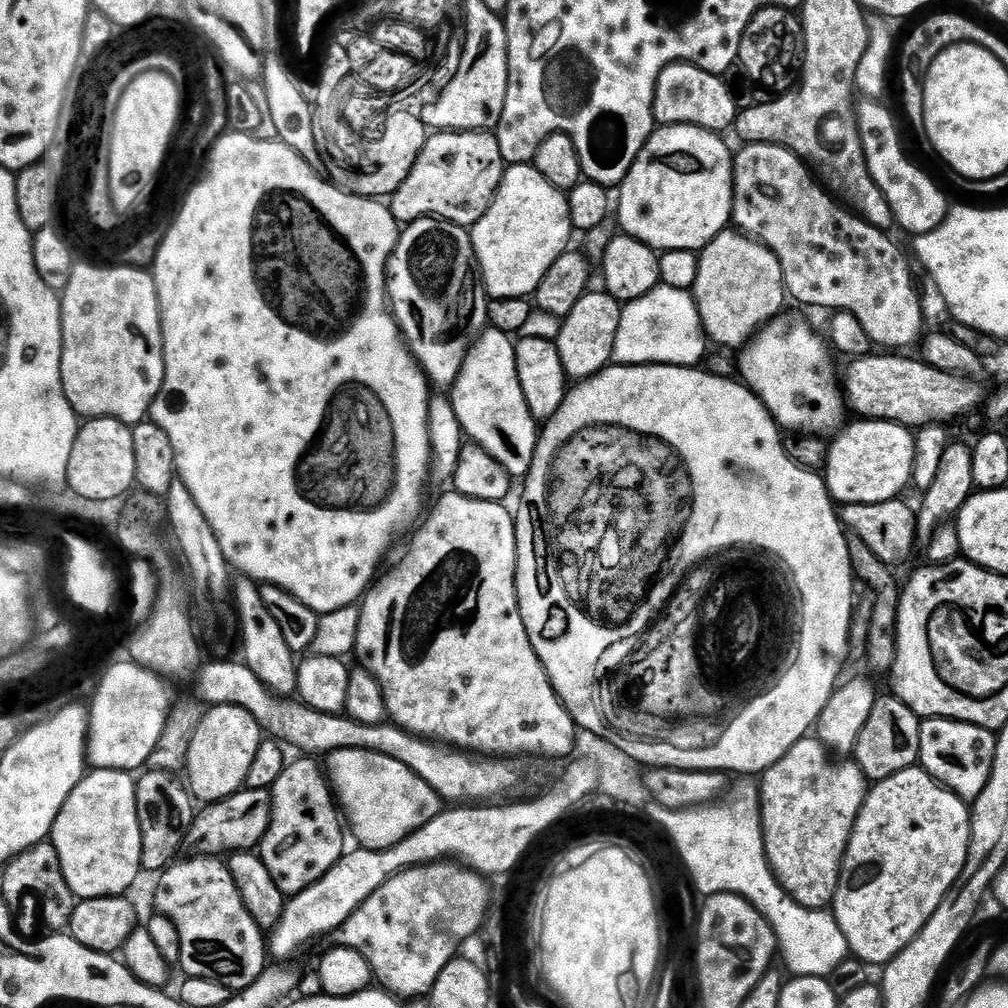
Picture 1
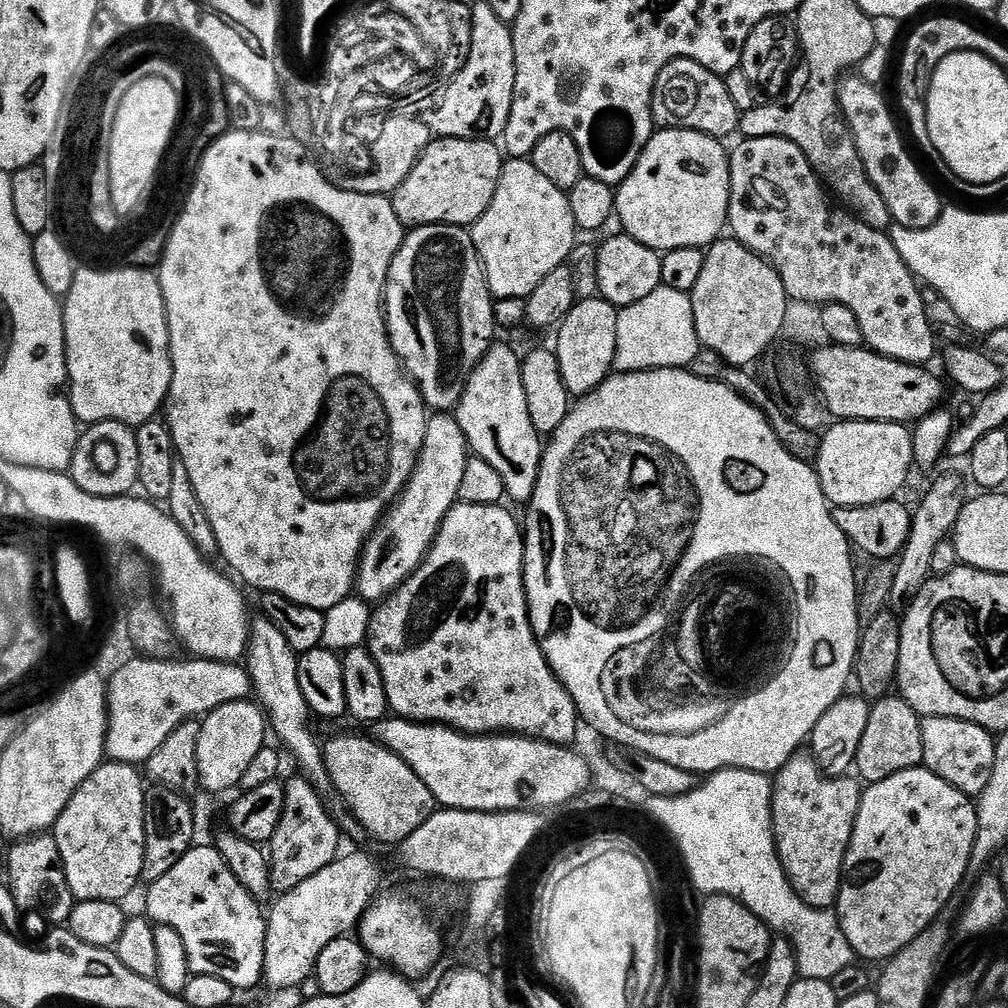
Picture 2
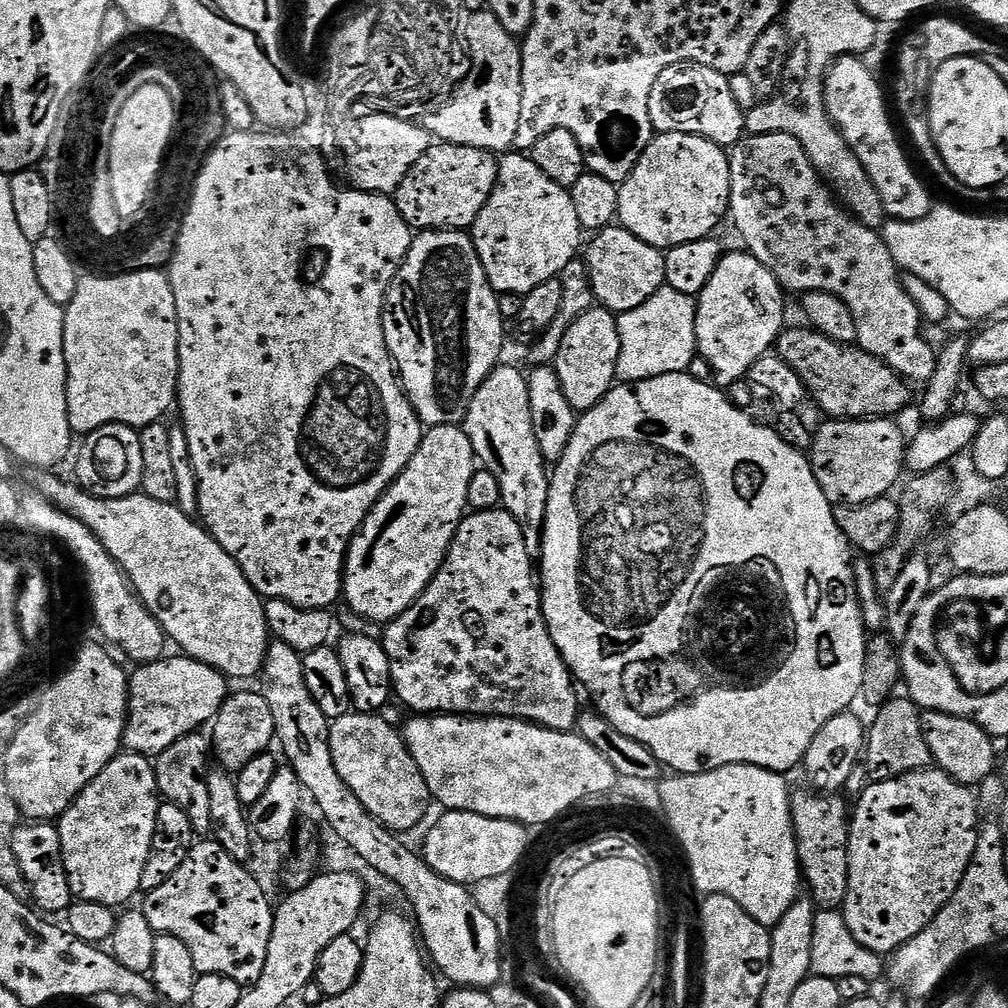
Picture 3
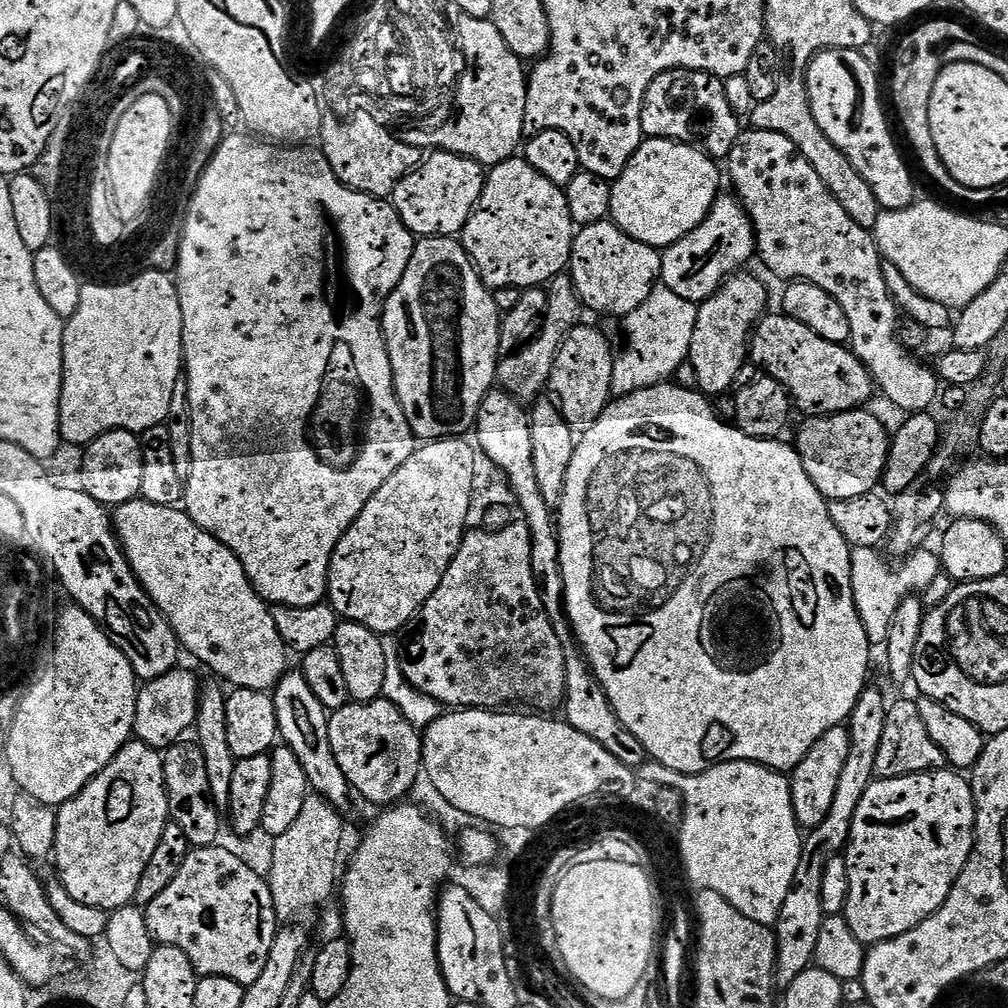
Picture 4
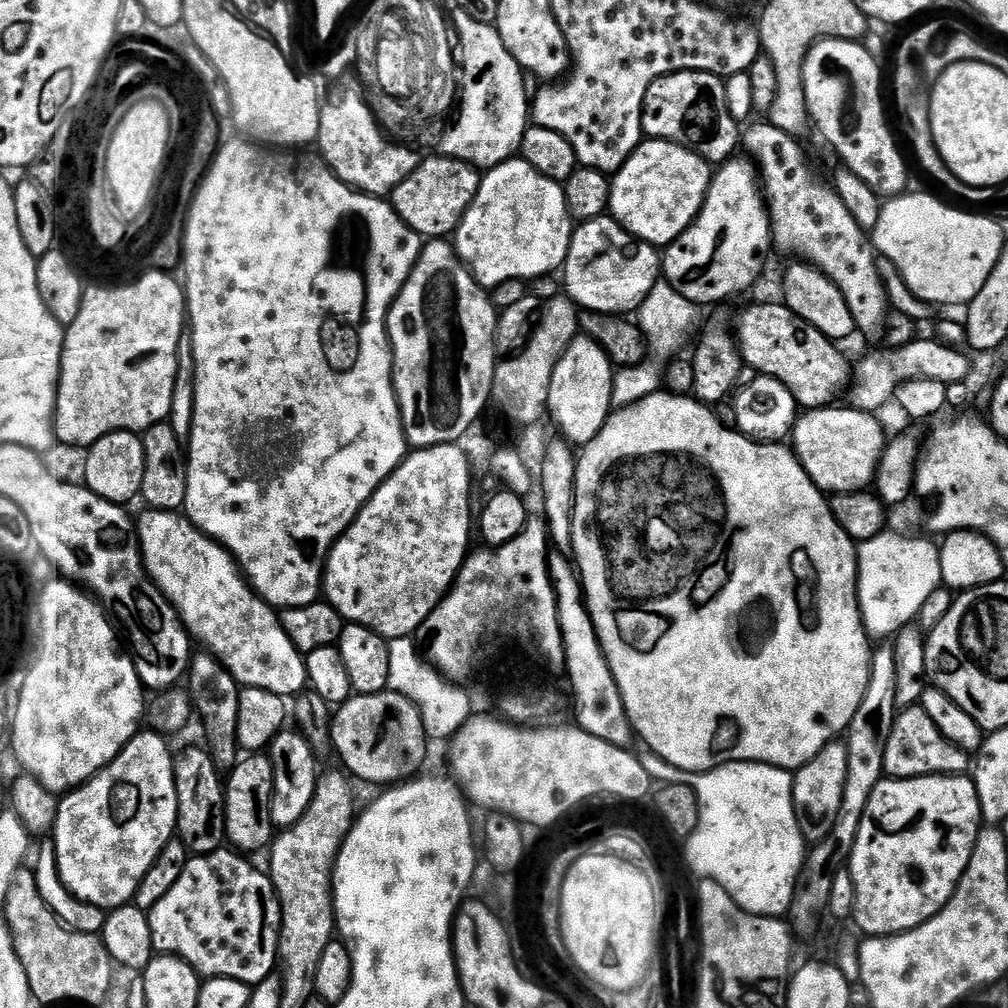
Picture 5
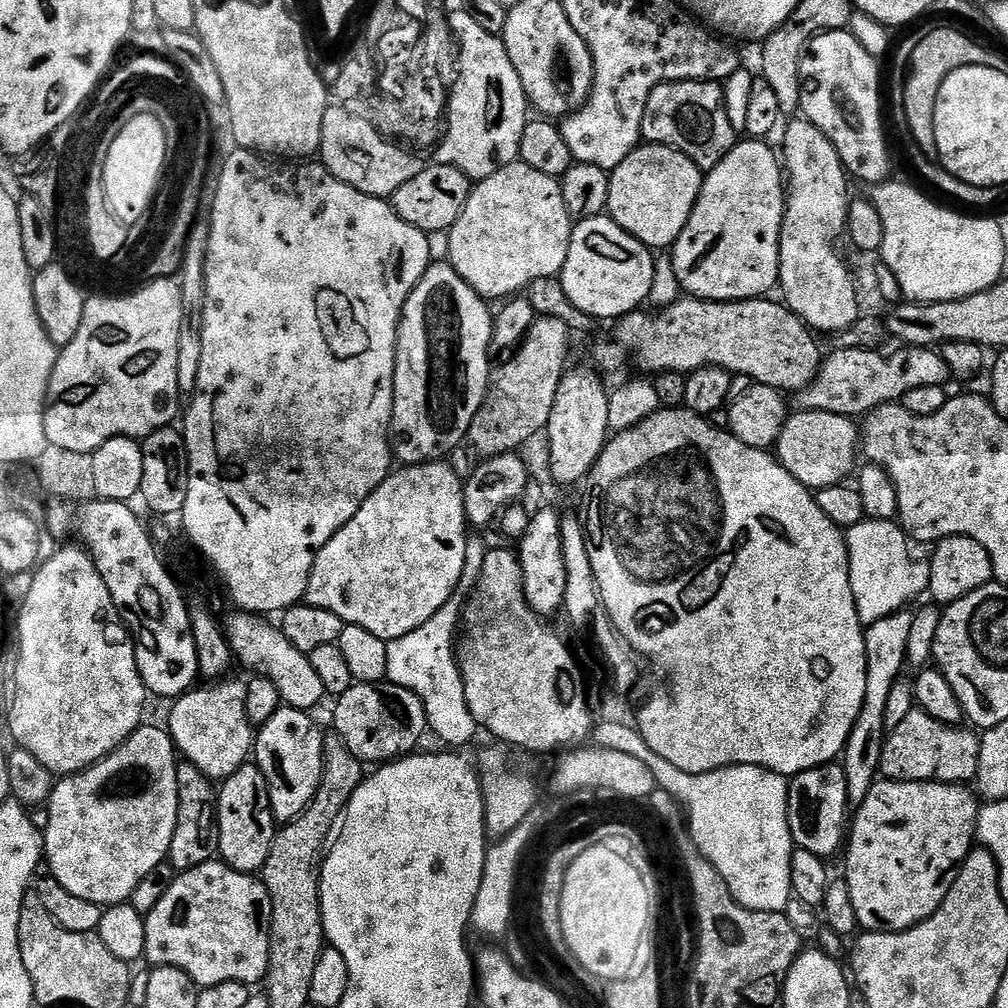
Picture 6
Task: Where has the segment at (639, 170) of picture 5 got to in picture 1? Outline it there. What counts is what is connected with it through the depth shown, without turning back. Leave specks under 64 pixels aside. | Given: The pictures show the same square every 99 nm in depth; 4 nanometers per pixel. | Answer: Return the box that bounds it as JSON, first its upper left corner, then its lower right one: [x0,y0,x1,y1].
[618,124,733,253]

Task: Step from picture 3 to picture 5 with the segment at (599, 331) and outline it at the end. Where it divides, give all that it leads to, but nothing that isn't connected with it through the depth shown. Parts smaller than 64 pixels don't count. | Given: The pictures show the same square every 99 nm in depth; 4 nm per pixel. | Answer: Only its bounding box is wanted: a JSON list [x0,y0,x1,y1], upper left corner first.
[547,334,614,446]

